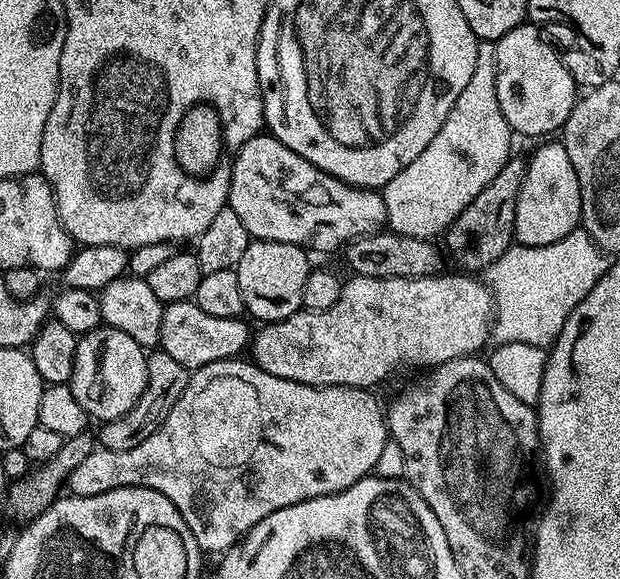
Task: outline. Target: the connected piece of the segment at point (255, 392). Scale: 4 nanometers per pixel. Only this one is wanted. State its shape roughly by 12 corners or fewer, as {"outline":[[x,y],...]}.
{"outline":[[237,356],[191,371],[75,496],[162,492],[201,551],[369,477],[390,440],[358,386]]}

